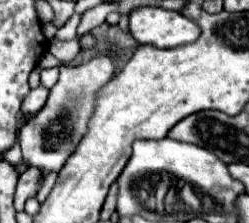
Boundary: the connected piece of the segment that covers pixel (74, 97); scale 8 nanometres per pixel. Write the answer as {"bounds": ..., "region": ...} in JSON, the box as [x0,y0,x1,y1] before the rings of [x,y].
{"bounds":[18,56,115,174],"region":[[[105,56],[91,58],[81,66],[59,66],[59,70],[59,80],[51,88],[45,108],[41,108],[41,112],[35,114],[33,120],[27,122],[18,133],[22,160],[41,168],[45,174],[51,170],[61,170],[67,158],[73,154],[73,150],[81,142],[81,136],[85,136],[87,132],[87,122],[93,114],[97,90],[115,74],[113,62]]]}

